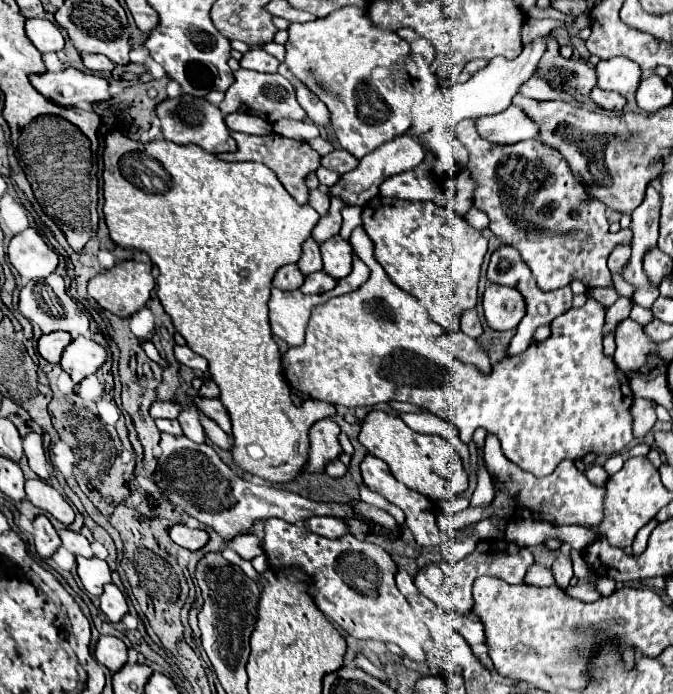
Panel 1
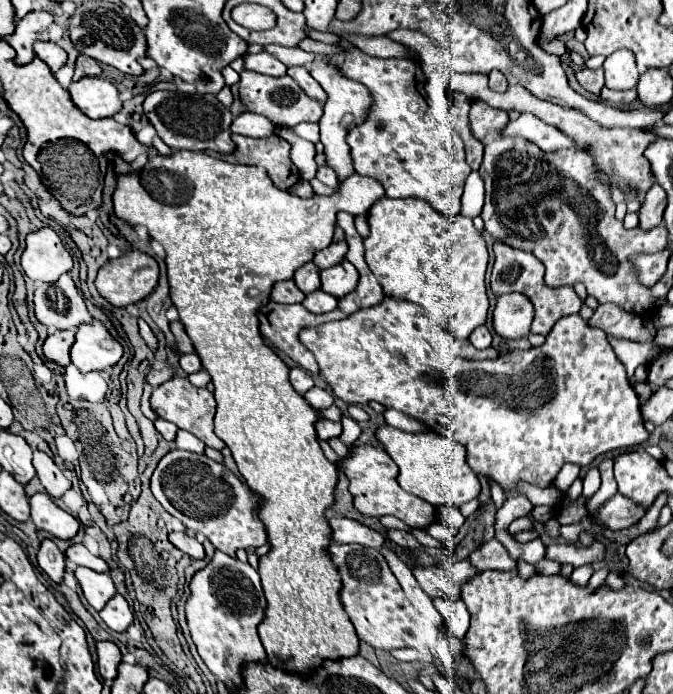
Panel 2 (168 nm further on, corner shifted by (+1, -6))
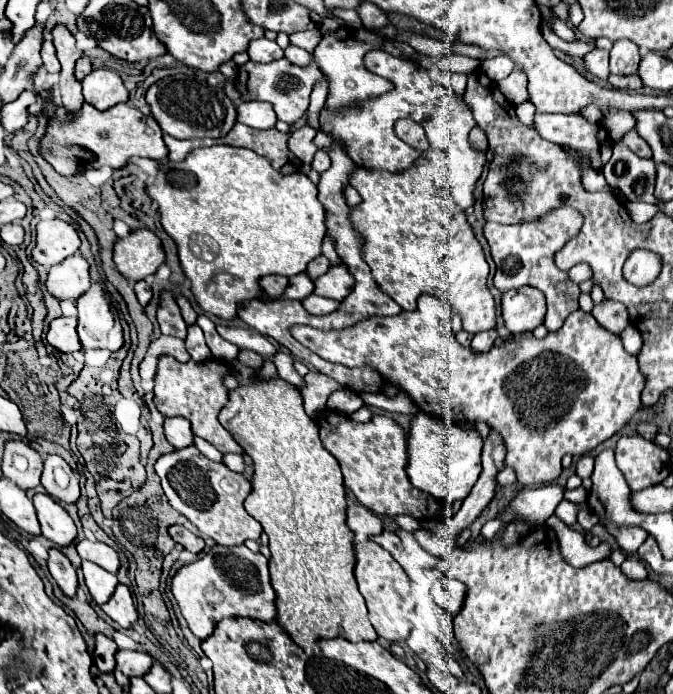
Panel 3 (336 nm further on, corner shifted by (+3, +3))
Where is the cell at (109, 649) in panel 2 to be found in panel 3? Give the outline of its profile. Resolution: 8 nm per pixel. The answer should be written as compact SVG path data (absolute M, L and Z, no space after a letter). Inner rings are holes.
M96 634L96 650L94 650L94 662L98 666L100 672L112 672L116 662L114 662L114 654L116 654L116 644L112 638L104 636L104 634Z

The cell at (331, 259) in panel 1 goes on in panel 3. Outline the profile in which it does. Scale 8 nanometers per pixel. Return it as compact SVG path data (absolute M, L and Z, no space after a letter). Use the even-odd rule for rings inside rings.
M344 264L330 268L322 278L314 282L314 294L332 298L332 300L344 300L352 290L352 276L348 274L348 268Z

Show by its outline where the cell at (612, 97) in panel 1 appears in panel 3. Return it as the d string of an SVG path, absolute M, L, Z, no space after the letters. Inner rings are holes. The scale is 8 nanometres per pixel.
M612 74L608 80L610 80L610 84L612 84L614 88L618 88L618 90L636 92L636 90L642 88L642 80L640 80L638 74L632 74L632 76L614 76L614 74Z

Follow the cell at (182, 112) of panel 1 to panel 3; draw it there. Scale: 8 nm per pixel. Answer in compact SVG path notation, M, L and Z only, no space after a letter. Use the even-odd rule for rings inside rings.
M184 74L168 76L152 84L146 92L146 100L152 106L152 116L160 128L180 140L186 138L220 138L236 124L236 108L220 86L208 86Z

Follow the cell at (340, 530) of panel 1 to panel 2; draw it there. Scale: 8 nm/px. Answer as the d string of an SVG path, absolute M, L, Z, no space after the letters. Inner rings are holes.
M332 517L328 523L332 529L334 543L358 543L362 547L374 547L374 549L382 549L386 545L384 537L378 531L374 531L368 525L358 523L354 519Z

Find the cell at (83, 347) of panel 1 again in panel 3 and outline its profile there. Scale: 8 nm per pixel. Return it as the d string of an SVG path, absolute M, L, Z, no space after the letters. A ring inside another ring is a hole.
M94 282L78 298L78 336L84 348L108 348L114 352L124 344L120 316L100 282Z

